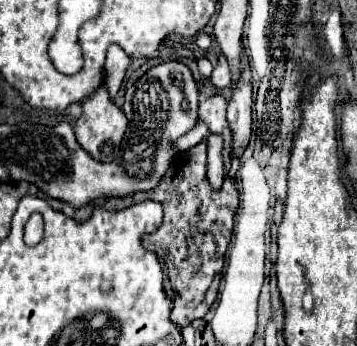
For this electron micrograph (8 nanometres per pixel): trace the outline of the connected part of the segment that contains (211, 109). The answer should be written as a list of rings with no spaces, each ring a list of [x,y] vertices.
[[[221,93],[211,95],[207,101],[199,103],[199,121],[207,123],[209,133],[219,133],[223,137],[223,159],[225,169],[231,167],[231,147],[233,147],[233,131],[227,121],[227,101]]]

